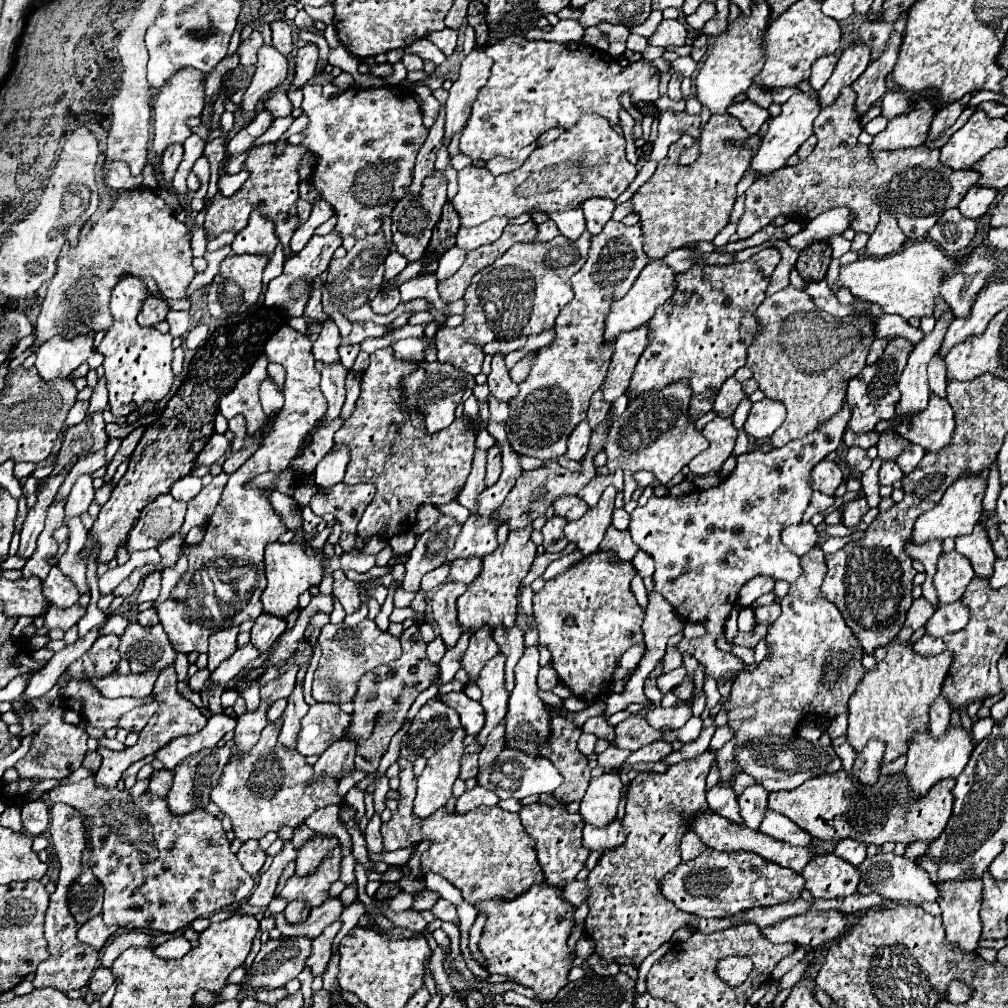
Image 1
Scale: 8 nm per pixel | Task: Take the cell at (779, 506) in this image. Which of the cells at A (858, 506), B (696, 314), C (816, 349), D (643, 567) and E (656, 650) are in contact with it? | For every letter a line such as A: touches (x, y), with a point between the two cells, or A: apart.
A: apart
B: apart
C: touches (813, 429)
D: touches (652, 559)
E: touches (667, 602)

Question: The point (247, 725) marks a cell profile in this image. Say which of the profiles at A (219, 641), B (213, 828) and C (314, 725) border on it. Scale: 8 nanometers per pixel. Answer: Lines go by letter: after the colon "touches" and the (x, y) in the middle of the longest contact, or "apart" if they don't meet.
A: apart
B: apart
C: apart

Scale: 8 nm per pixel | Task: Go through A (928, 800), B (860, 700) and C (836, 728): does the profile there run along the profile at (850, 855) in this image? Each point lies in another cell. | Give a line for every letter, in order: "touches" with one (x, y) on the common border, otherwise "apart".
A: touches (853, 839)
B: apart
C: apart

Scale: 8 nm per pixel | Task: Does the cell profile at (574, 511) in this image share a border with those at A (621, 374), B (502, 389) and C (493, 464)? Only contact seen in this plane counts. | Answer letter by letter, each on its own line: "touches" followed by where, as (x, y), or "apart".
A: apart
B: apart
C: apart

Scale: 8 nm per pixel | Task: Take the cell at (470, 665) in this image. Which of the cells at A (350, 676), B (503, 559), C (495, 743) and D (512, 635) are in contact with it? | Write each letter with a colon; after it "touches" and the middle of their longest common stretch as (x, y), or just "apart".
A: apart
B: touches (483, 626)
C: apart
D: touches (495, 641)

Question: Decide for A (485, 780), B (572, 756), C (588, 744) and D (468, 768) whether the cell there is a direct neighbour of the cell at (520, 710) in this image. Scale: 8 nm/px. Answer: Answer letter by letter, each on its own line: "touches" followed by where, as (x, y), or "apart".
A: touches (522, 750)
B: touches (549, 735)
C: apart
D: apart

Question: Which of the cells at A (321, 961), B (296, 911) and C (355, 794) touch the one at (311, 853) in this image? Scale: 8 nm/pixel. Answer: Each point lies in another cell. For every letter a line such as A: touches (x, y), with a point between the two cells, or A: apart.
A: apart
B: apart
C: apart

